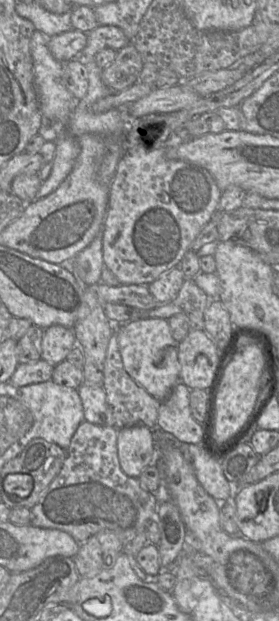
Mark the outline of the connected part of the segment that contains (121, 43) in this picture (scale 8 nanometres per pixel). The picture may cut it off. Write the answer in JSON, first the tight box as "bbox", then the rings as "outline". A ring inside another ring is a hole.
{"bbox":[76,25,130,58],"outline":[[[98,25],[86,34],[86,46],[76,58],[94,58],[104,48],[112,48],[117,52],[130,42],[119,27],[112,25]]]}

